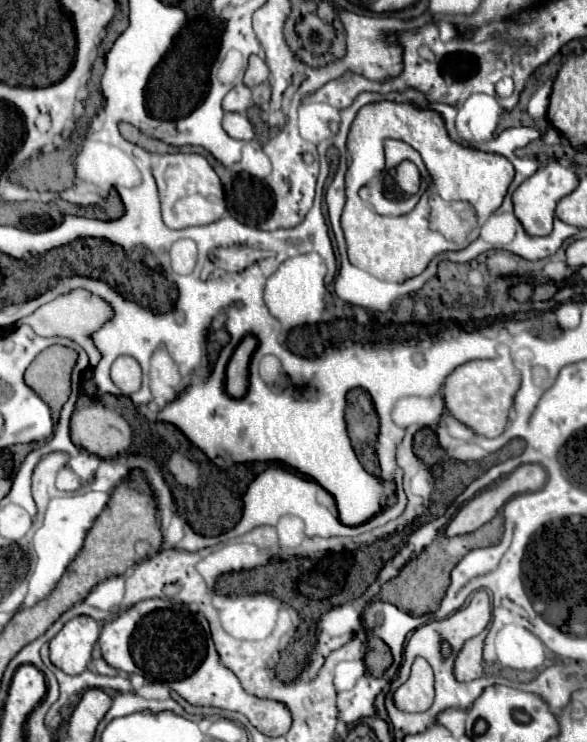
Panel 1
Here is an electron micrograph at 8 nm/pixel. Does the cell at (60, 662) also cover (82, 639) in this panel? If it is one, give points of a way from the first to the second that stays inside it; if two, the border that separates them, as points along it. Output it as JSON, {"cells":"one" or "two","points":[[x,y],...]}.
{"cells":"one","points":[[73,646]]}

